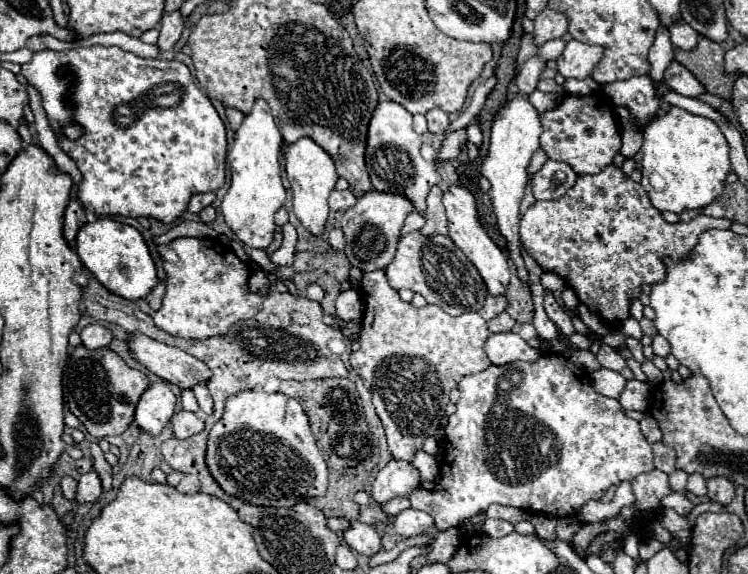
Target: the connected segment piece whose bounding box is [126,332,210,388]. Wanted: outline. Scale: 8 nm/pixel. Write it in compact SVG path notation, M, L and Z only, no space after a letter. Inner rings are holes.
M132 332L126 344L136 362L170 384L192 388L210 378L210 368L180 348L156 342L140 332Z

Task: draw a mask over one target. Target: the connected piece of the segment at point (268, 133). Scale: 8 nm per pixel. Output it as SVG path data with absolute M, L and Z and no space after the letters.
M256 100L252 112L244 118L236 132L234 146L228 150L230 164L230 188L222 200L222 216L230 230L250 248L268 248L274 238L274 214L286 202L286 190L280 178L280 148L282 134L274 124L270 106L264 100Z

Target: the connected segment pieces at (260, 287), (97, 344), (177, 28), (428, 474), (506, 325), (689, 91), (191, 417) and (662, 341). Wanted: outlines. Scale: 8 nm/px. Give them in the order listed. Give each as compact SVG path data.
M262 270L252 272L252 276L250 276L248 282L250 282L250 288L252 288L254 292L266 292L266 290L270 288L270 282L268 282L268 278L264 276Z
M90 324L80 332L80 338L82 338L82 346L86 346L88 350L98 350L110 344L112 332L100 324Z
M178 12L162 16L162 20L160 20L160 38L158 38L158 44L156 44L160 48L160 52L174 48L174 44L178 42L178 38L182 34L182 28L184 28L184 18Z
M424 450L416 452L416 458L412 460L412 466L420 472L420 482L434 480L440 474L440 464L430 454L426 454Z
M502 312L502 314L498 314L496 318L488 320L488 328L490 328L490 332L510 332L514 324L516 324L514 318L512 318L510 314L506 314L506 312Z
M672 62L664 72L664 80L660 84L656 84L658 98L662 98L668 92L676 92L676 94L682 94L682 96L696 98L698 94L704 92L704 86L690 74L690 70L686 70L678 62Z
M176 412L172 416L172 430L176 438L190 438L204 428L204 422L194 412Z
M658 334L658 336L654 336L652 348L654 348L654 354L656 354L656 356L666 358L666 356L670 354L670 344L668 344L668 342L666 342L666 338L662 338L660 334Z

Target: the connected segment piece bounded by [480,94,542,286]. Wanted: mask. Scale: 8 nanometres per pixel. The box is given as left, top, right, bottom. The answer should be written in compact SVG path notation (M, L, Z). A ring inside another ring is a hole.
M516 94L514 98L508 98L504 102L504 106L498 108L494 120L492 120L492 128L490 128L490 144L488 144L488 154L482 160L482 174L490 180L492 188L490 188L490 198L492 198L492 206L496 212L496 220L498 220L498 228L500 234L506 240L506 250L510 254L510 260L516 266L516 274L520 278L522 284L530 286L530 278L528 278L528 270L524 266L522 260L522 244L520 244L520 236L518 236L518 208L520 208L520 200L524 196L526 184L530 180L528 174L528 164L532 154L538 150L540 138L542 134L542 124L540 124L540 114L538 110L528 102L528 96L524 94Z

